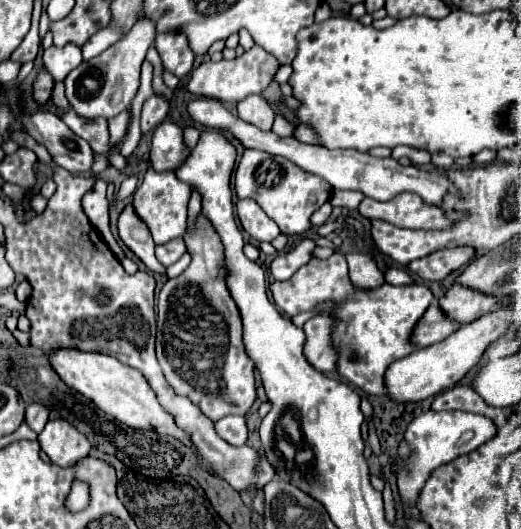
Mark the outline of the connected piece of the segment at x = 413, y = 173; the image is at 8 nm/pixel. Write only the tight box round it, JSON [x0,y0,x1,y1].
[188,98,452,206]

